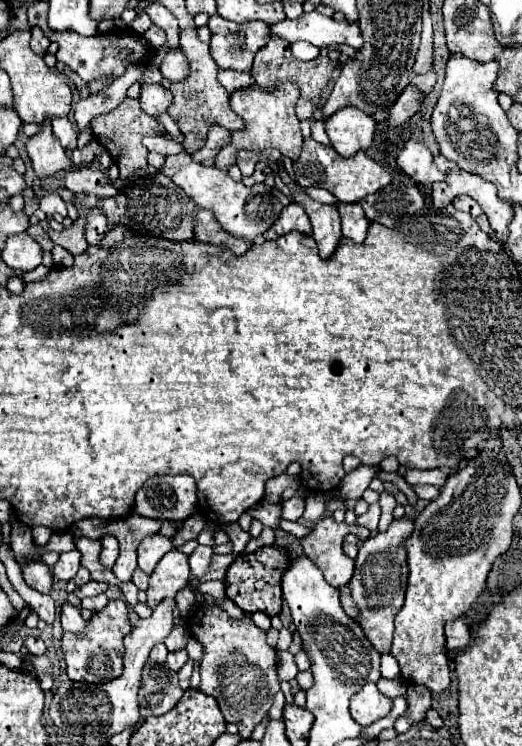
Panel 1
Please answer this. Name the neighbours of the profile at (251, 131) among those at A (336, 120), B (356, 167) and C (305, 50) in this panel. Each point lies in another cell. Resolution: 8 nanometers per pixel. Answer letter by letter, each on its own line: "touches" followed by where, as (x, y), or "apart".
A: apart
B: touches (300, 151)
C: apart

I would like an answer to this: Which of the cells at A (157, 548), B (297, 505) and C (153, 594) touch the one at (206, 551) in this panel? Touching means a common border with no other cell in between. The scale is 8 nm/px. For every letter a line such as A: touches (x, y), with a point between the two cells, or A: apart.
A: apart
B: apart
C: touches (189, 567)

